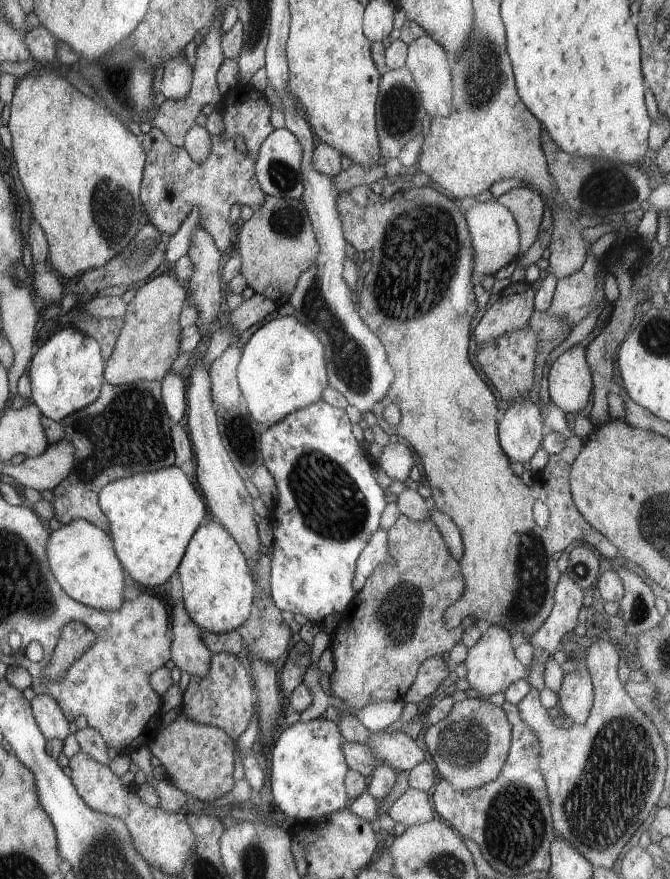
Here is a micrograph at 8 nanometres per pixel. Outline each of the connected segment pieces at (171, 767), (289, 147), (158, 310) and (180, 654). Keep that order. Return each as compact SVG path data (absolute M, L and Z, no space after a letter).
M179 711L177 718L163 728L161 732L153 736L147 746L150 754L158 758L161 766L165 768L167 780L184 794L189 793L202 802L214 802L213 804L216 804L218 803L217 798L229 793L231 788L233 788L232 770L234 744L231 738L227 736L227 733L223 732L220 728L200 725L199 723L190 721Z
M285 128L273 129L261 142L254 164L254 175L263 194L280 199L300 199L304 191L300 174L301 157L302 148L293 133Z
M171 272L159 274L137 287L133 297L126 304L123 325L113 350L104 361L102 375L105 383L122 385L140 380L161 382L179 354L181 328L178 318L186 291Z
M181 600L173 606L171 620L170 659L179 670L193 677L204 677L210 667L210 650L200 637L200 630L186 613Z

